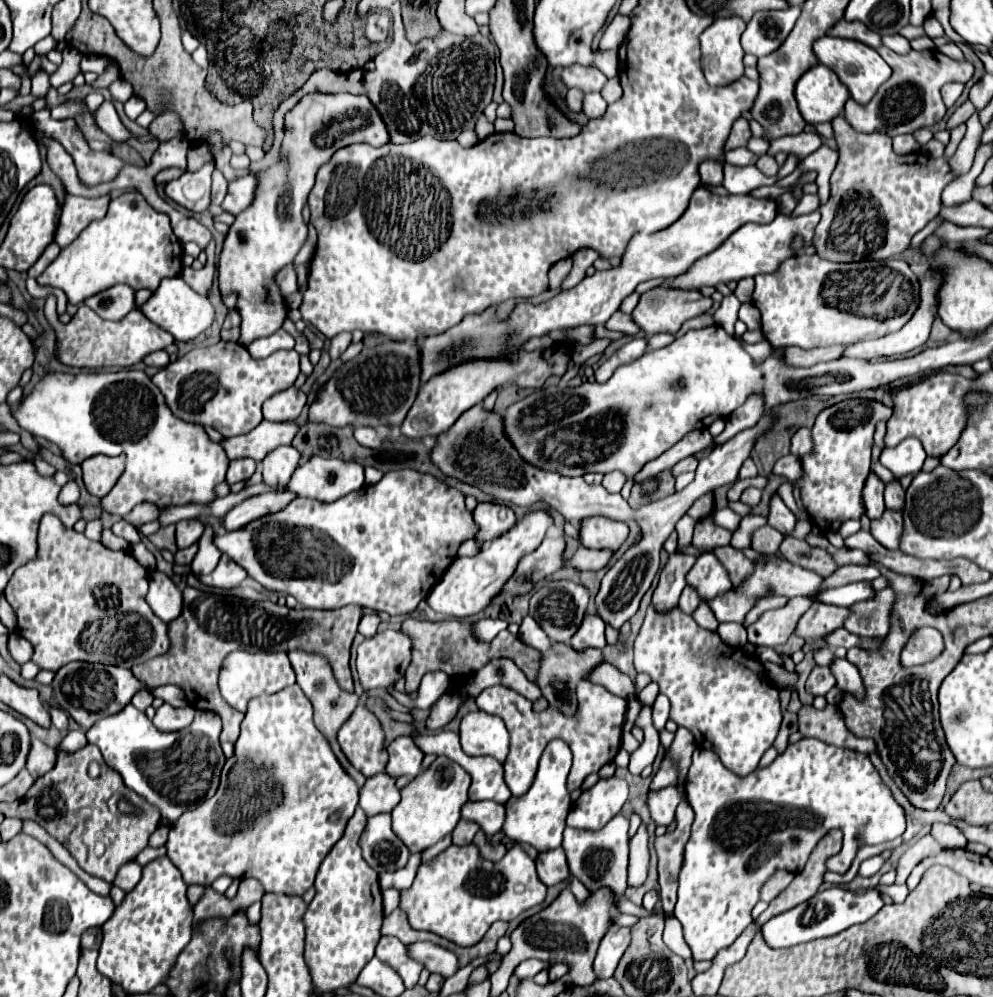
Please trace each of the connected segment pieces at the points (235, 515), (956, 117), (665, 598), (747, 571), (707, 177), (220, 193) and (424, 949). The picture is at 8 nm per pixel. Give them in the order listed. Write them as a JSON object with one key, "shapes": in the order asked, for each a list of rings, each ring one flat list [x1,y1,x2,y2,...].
{"shapes":[[[290,491,284,493,262,493,256,497,250,497,246,501,242,501,240,505,236,505,232,511,228,511,222,517,222,525,226,531,232,529,240,529,244,525,248,525,250,521,264,517,268,513,276,513,280,509,284,509,284,505,288,505,296,495]],[[970,99,968,101,964,101,956,111,954,111,954,115,948,119,948,129,952,129,952,127,956,127,956,125,960,125,960,123,964,123,970,115,974,115,976,113,976,107,974,107,974,103,970,103]],[[672,553,670,555,666,567,660,573,660,583,652,597,652,605,656,607,658,613,666,613,666,611,678,607,680,593,686,587,684,577,692,569,694,563,696,563,694,555,688,555,688,553,682,553,682,555]],[[720,547,714,551,716,555,720,555,724,559,724,567,728,567,728,573,732,575,732,583,738,589,756,569,756,563,752,559,748,559,742,551,734,549,734,547]],[[706,159,704,163,700,163,702,183,720,185,722,183,722,169,724,169,724,163,718,159]],[[216,169,214,175,212,175,212,205,222,205,226,193,228,193,228,181,226,181,226,177]],[[412,943,410,951,414,959,420,959,420,963,424,963,430,973,438,973,444,979,456,975,456,971,460,969,458,957,436,943]]]}

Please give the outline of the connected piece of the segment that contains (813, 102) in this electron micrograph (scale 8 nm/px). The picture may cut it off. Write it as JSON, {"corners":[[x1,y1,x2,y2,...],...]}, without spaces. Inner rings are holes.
{"corners":[[822,63,810,67,798,79,794,95,804,121,810,125,824,123,840,115,850,99,848,89,840,83,836,73]]}

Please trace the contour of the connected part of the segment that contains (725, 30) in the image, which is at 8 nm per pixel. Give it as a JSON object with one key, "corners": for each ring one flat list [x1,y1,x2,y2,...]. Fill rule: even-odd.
{"corners":[[740,17,716,19,702,35,702,69,710,85,730,85,744,75,744,51,740,35,746,29,746,21]]}

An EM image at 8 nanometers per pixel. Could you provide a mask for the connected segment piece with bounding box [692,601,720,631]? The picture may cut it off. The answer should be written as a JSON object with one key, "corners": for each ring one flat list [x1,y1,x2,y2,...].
{"corners":[[700,603,698,605,698,609,692,613,692,617,696,619,696,623,700,625,700,627,704,627,704,629,708,629,708,631,716,631,718,629,718,619,712,615,712,609,708,607,708,603]]}

